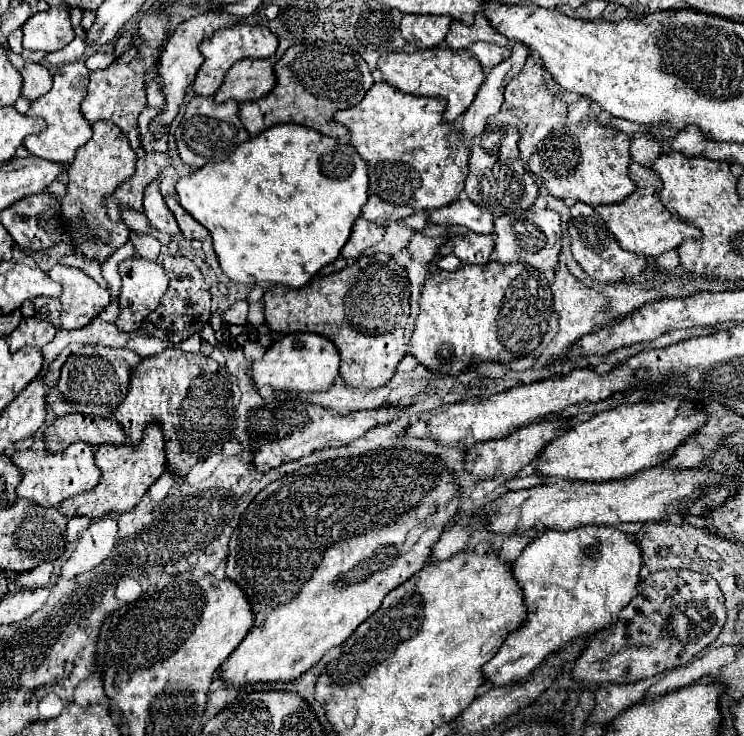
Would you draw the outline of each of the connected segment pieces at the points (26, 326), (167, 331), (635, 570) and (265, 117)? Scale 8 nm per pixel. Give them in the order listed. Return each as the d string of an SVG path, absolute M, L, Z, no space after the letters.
M36 317L22 319L22 323L16 327L16 331L12 331L12 335L8 337L10 351L18 351L26 345L32 345L32 347L40 349L54 339L54 333L56 333L56 329L54 329L52 323L40 321Z
M168 255L162 261L162 267L166 269L168 277L170 277L170 287L166 291L166 295L162 297L160 305L142 321L142 327L146 329L146 333L162 339L162 341L170 341L170 343L180 343L184 339L188 339L190 335L198 333L210 319L212 313L212 299L210 299L210 287L204 279L204 275L200 273L200 269L186 257L182 255Z
M582 525L570 531L546 529L512 565L514 577L524 589L526 601L536 601L524 627L508 635L492 661L484 665L490 685L506 685L526 679L550 653L568 641L610 627L618 613L634 599L640 581L638 543L610 525Z
M316 41L312 45L292 45L274 65L274 71L276 87L266 97L240 105L240 121L252 137L280 123L298 123L328 137L344 137L348 129L334 121L334 113L358 105L374 85L366 61L342 43Z

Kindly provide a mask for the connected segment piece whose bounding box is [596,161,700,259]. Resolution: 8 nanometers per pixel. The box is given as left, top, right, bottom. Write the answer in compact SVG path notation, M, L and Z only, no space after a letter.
M632 161L628 167L628 175L632 179L636 179L636 191L630 197L626 197L622 203L596 207L598 215L606 221L608 229L614 233L614 237L618 239L618 243L622 247L628 245L626 247L628 251L642 253L650 259L656 259L658 255L662 255L668 249L678 247L686 239L700 239L700 231L696 227L680 221L662 205L662 201L660 201L660 177L654 173L654 169L638 165L636 161Z

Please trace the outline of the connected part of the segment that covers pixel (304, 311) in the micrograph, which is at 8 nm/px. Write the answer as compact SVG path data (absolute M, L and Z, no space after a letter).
M376 253L366 255L366 263L354 263L338 273L332 273L322 279L312 279L302 289L292 289L284 285L274 285L264 293L264 313L266 323L272 333L296 333L310 331L328 337L340 349L340 377L348 387L354 389L376 389L386 385L394 373L402 357L406 355L406 337L404 327L410 315L410 283L406 277L406 269L390 255Z

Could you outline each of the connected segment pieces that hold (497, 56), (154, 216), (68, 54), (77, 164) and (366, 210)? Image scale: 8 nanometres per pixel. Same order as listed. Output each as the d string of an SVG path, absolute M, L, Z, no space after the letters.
M474 43L470 47L470 51L480 61L480 65L488 67L488 69L496 67L500 61L504 61L506 57L510 57L510 49L498 47L498 45L492 45L492 43Z
M152 181L146 189L144 189L144 215L148 217L148 221L152 223L154 229L168 233L168 235L178 235L178 223L172 215L172 211L166 207L164 197L160 195L160 181Z
M74 39L70 45L66 45L64 49L56 51L56 53L46 53L44 63L50 65L60 65L60 63L70 63L70 61L78 61L78 57L84 53L84 41L82 39Z
M96 121L92 125L92 139L76 151L74 163L68 167L68 185L66 195L60 199L64 233L72 239L76 251L80 251L86 259L94 259L100 265L128 241L130 229L122 223L114 223L108 219L104 209L104 197L114 193L114 189L134 175L136 153L128 145L124 133L106 121Z
M370 195L366 205L362 207L362 217L372 221L372 223L378 223L378 225L390 225L394 221L400 221L408 215L412 215L414 209L410 207L398 207L398 205L392 205L392 203L386 203L382 199L378 199L378 195Z

